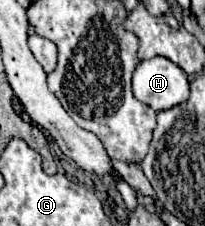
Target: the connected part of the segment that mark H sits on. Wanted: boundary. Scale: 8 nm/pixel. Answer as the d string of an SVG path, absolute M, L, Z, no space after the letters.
M165 57L141 61L133 73L133 95L155 111L177 107L189 99L189 77Z

